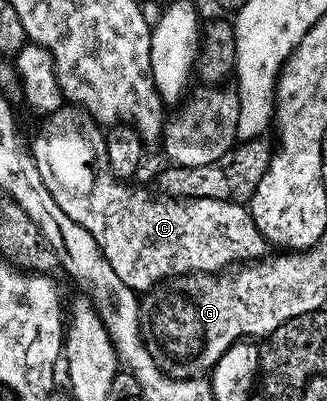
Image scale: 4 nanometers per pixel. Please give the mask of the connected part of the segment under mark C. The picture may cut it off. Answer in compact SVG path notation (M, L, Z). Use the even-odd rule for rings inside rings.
M61 105L57 111L51 112L45 119L48 120L45 121L44 128L33 137L32 143L30 141L30 154L32 160L36 163L38 173L42 173L42 181L46 185L46 189L50 189L50 197L54 197L54 201L58 201L58 206L62 208L62 213L66 213L66 217L70 217L70 221L78 221L78 225L82 225L82 229L86 229L86 233L90 233L90 237L94 237L94 241L98 241L98 249L106 257L106 261L110 261L110 269L114 269L114 273L118 273L118 277L132 291L147 293L156 284L162 283L174 275L220 273L225 269L231 268L233 265L240 265L245 261L259 260L265 254L266 244L264 238L258 229L258 225L254 225L251 210L245 204L231 203L230 201L214 201L213 199L169 199L161 197L151 190L149 190L150 192L135 191L134 188L128 187L132 185L129 185L125 180L119 179L110 169L108 158L106 157L105 128L97 123L96 120L90 118L87 111L82 110L81 107Z

